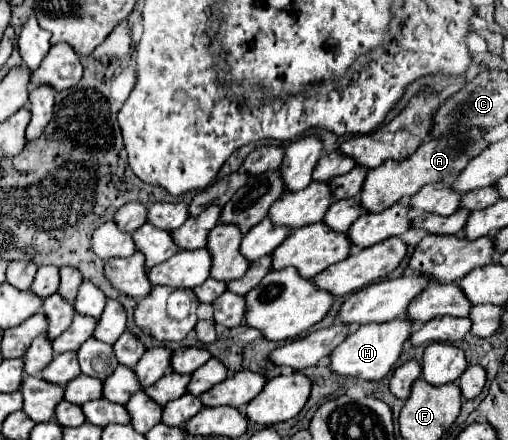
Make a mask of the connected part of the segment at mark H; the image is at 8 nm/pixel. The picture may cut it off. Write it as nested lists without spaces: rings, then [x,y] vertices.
[[[397,318],[387,324],[367,324],[363,328],[357,328],[331,352],[329,370],[337,376],[381,380],[393,368],[409,334],[411,334],[411,322],[407,318]]]

